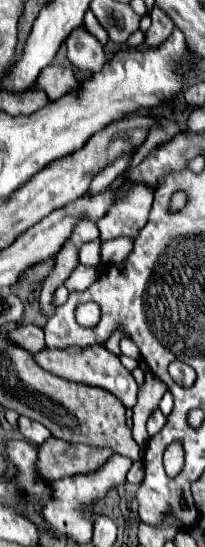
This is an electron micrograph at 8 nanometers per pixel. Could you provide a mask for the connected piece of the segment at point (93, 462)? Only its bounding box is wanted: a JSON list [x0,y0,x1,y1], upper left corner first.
[39,438,111,480]

